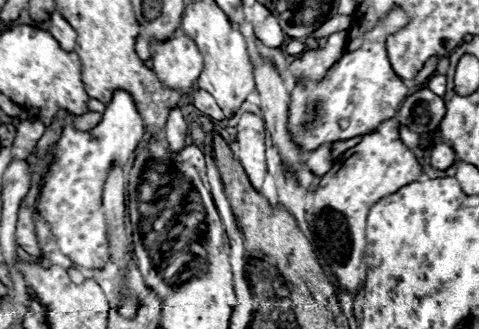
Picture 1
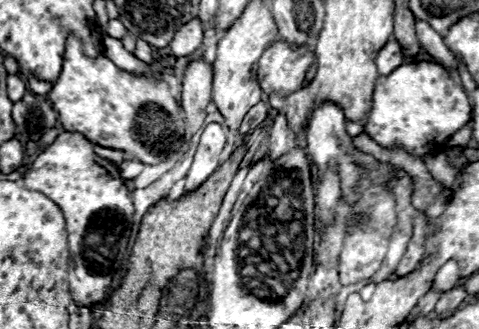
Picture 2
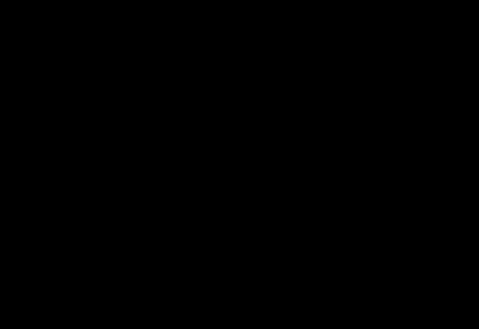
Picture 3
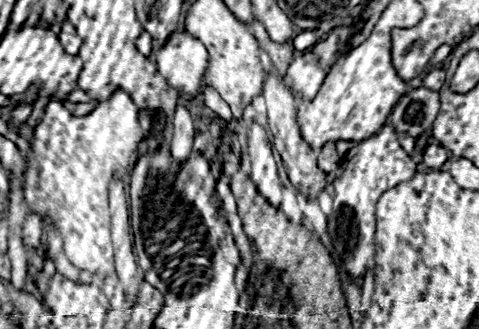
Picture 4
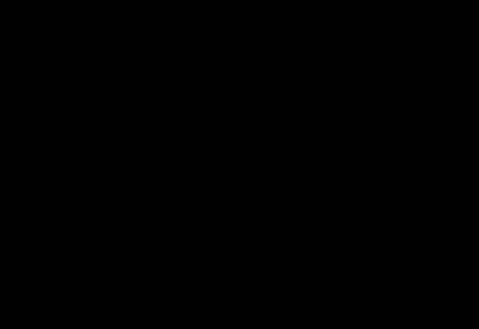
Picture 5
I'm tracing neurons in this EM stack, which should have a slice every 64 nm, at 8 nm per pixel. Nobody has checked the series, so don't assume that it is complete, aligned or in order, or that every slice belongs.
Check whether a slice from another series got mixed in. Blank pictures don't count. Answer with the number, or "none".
none

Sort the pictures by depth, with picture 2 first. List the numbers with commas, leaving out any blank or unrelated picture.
2, 1, 4

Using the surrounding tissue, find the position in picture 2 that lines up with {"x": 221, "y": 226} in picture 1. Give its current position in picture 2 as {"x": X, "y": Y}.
{"x": 220, "y": 245}

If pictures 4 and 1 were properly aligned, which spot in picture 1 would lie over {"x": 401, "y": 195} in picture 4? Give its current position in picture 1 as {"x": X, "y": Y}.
{"x": 401, "y": 204}

